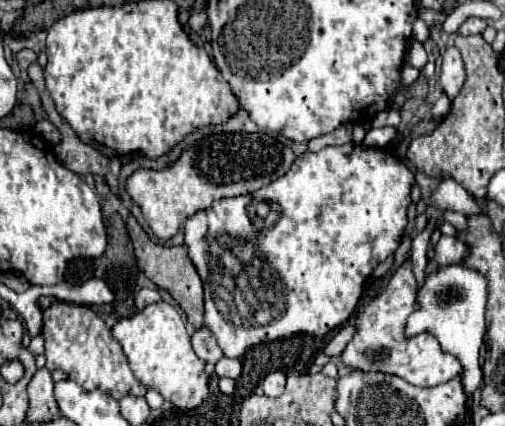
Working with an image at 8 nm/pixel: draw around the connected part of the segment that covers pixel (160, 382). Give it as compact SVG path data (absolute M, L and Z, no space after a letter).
M148 304L136 316L118 320L110 332L112 338L120 342L134 376L146 388L158 390L164 400L172 402L180 410L196 408L208 398L208 374L204 370L204 362L192 350L184 322L172 304Z

